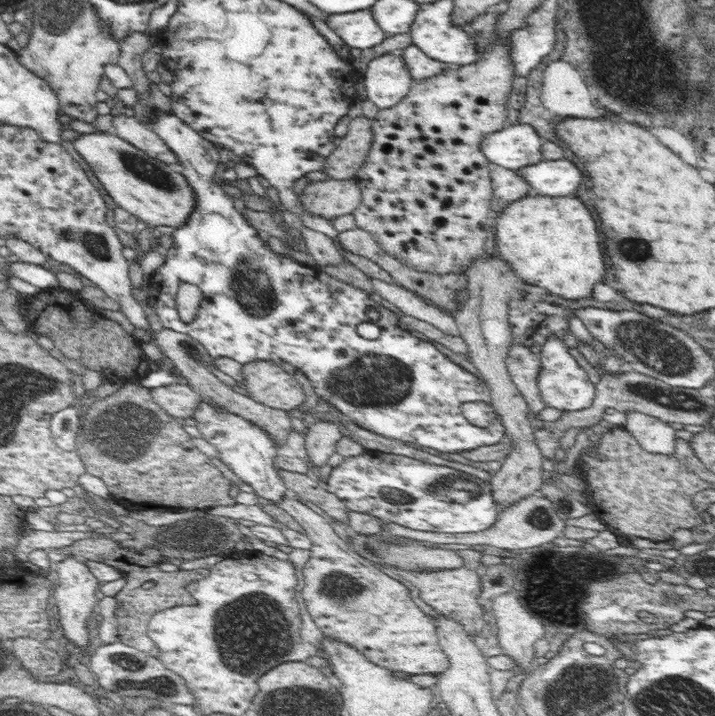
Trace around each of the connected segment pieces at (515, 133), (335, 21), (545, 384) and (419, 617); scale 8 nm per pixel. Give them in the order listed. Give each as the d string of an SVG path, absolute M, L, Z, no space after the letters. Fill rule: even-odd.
M507 124L504 129L485 136L481 142L481 151L488 162L516 171L542 161L543 141L536 129L528 124Z
M370 10L350 12L342 16L334 14L328 18L328 26L338 36L342 36L342 40L348 46L354 46L354 48L372 48L389 37L389 34L376 24Z
M550 336L546 339L540 352L542 370L538 374L538 389L540 397L546 406L558 408L561 411L576 411L588 408L595 396L595 384L590 381L588 374L568 352L568 347L560 337Z
M292 494L284 496L279 505L288 514L291 514L304 527L305 534L312 541L311 557L305 563L302 574L304 576L304 587L300 593L300 598L304 600L308 614L316 623L318 628L326 636L340 638L344 642L348 642L350 646L358 648L364 656L368 656L368 661L377 666L388 668L391 672L404 672L409 675L431 674L440 676L447 671L450 662L448 656L442 650L438 642L437 628L432 622L432 617L426 615L413 601L410 599L410 590L405 584L396 581L389 575L382 572L381 569L373 562L362 558L356 554L336 532L331 520L326 515L320 515L312 508L304 505L300 499ZM336 574L344 574L348 578L354 580L356 586L360 586L358 592L350 594L350 596L330 596L324 592L324 582L328 576L336 576Z

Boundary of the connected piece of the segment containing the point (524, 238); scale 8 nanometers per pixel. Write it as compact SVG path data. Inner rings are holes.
M531 193L520 200L512 201L497 217L498 224L493 230L498 243L496 254L508 262L514 273L526 283L545 288L549 290L549 294L556 294L566 300L578 300L588 298L596 282L604 280L606 264L600 248L596 220L586 204L582 204L582 200L574 196L550 197Z

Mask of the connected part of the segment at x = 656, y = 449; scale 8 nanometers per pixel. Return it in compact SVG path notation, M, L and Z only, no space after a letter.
M626 411L627 430L642 449L654 454L674 454L676 434L674 428L659 418L638 412Z

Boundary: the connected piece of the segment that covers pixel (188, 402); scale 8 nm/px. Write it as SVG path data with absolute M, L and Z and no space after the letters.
M170 384L149 390L154 403L176 419L192 418L204 398L188 384Z

